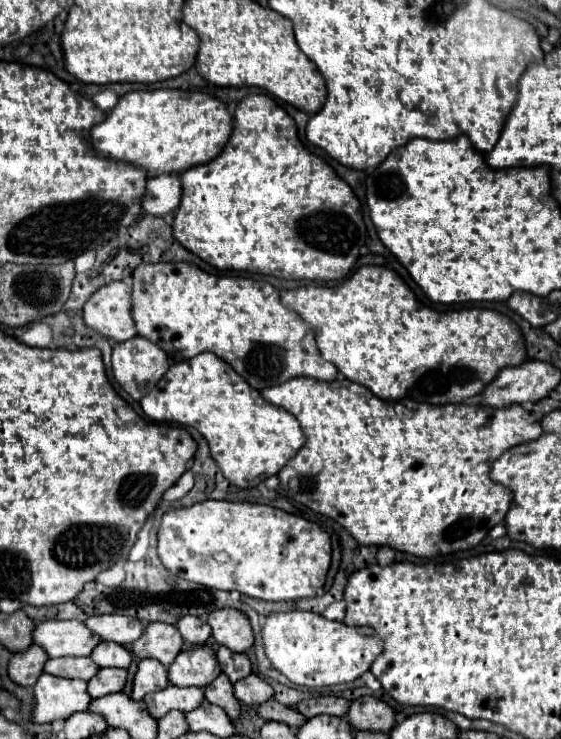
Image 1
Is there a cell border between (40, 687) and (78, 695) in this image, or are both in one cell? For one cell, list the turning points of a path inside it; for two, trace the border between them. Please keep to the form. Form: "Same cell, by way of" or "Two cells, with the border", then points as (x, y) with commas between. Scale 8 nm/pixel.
Same cell, by way of (58, 692)

